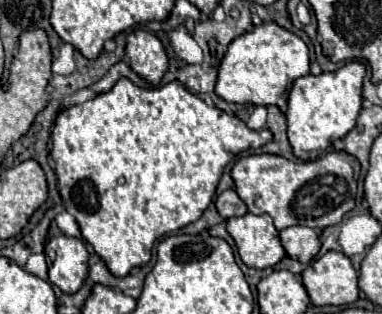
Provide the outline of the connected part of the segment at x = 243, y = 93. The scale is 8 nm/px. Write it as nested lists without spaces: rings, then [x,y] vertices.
[[[263,23],[231,41],[219,65],[215,93],[225,101],[241,105],[277,105],[285,113],[293,81],[307,73],[309,49],[305,41],[277,23]]]

